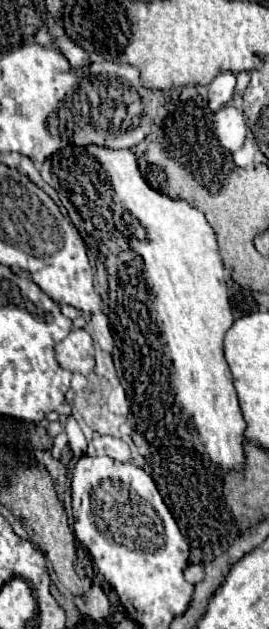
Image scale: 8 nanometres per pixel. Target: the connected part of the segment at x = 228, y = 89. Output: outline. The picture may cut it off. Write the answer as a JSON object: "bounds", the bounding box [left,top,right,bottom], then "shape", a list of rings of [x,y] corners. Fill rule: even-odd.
{"bounds":[209,73,235,113],"shape":[[[221,73],[209,83],[209,109],[215,113],[221,107],[225,107],[233,99],[233,87],[235,87],[235,73]]]}

